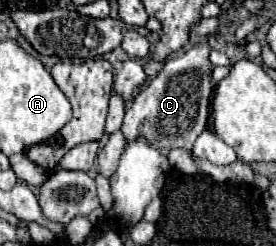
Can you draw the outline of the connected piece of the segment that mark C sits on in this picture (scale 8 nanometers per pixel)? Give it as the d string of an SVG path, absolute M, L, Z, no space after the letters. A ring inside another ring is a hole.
M198 43L184 55L166 61L154 81L150 81L150 85L146 85L146 89L142 89L142 93L136 97L132 109L126 111L122 125L126 141L130 141L130 137L136 137L138 133L146 133L146 139L152 145L158 145L158 149L192 149L192 143L208 125L210 101L214 93L212 63L208 55L210 45Z

